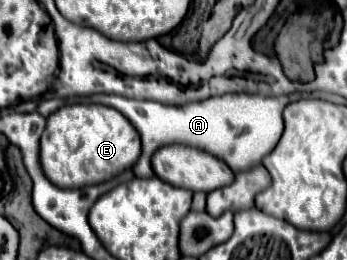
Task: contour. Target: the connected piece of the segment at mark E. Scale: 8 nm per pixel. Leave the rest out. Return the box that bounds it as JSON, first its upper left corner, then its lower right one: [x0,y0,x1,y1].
[39,104,141,188]

